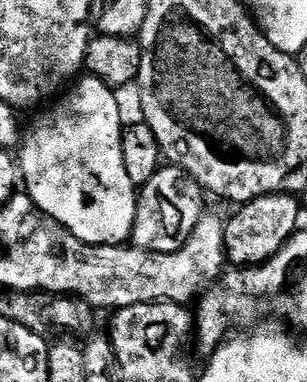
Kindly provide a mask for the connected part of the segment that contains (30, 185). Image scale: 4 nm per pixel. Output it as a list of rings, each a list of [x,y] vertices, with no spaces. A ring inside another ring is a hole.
[[[84,74],[54,104],[51,119],[36,131],[26,132],[18,148],[25,194],[40,212],[59,223],[55,225],[82,243],[107,244],[115,238],[122,244],[134,221],[137,187],[127,187],[129,175],[123,175],[123,133],[115,95],[97,76]]]

